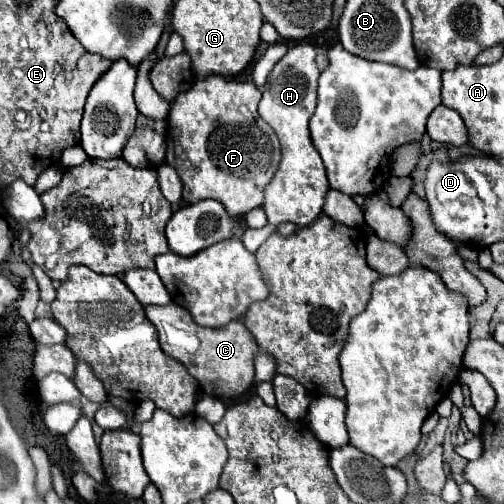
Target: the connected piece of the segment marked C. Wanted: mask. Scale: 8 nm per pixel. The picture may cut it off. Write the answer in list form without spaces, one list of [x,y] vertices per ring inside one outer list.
[[[176,302],[166,306],[146,306],[146,318],[156,326],[160,334],[160,346],[164,354],[182,362],[186,370],[200,382],[206,394],[216,394],[224,398],[240,396],[254,382],[254,356],[258,346],[250,334],[250,330],[240,322],[232,320],[222,328],[204,328],[198,326],[190,312]]]

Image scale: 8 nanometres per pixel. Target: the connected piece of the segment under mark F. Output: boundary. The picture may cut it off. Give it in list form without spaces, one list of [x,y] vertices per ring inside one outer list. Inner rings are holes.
[[[208,76],[176,96],[168,116],[166,164],[180,176],[186,204],[206,198],[220,200],[232,218],[262,206],[264,188],[280,164],[280,144],[274,130],[256,112],[260,98],[262,92],[252,82],[236,82],[224,76]],[[240,104],[248,106],[250,120],[236,110]]]

